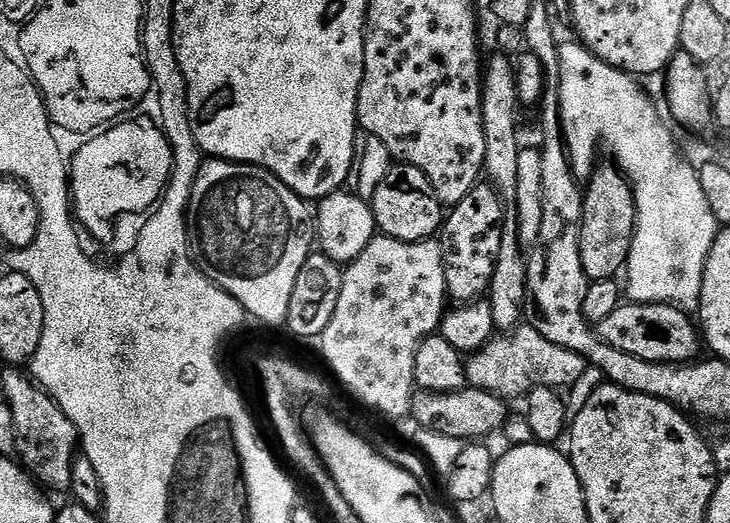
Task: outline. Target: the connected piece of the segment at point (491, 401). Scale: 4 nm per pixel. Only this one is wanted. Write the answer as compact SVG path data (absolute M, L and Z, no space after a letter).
M466 386L461 392L425 392L417 391L412 397L411 419L416 419L417 429L425 428L438 434L446 434L446 438L463 440L465 442L480 442L491 432L496 432L508 420L509 405L500 396L490 394L481 388Z

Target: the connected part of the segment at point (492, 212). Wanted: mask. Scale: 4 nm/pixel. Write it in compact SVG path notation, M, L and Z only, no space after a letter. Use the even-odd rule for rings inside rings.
M481 182L462 198L462 202L451 205L438 233L440 248L444 252L444 273L449 297L457 305L481 299L487 293L494 278L494 266L498 262L498 250L502 250L504 229L504 203L495 188Z

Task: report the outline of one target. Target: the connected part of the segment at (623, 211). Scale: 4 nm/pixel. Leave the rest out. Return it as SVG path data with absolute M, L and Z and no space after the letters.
M601 163L592 173L584 194L580 253L589 281L619 277L619 272L621 275L625 271L632 240L636 237L636 199L632 185L615 163L607 163Z

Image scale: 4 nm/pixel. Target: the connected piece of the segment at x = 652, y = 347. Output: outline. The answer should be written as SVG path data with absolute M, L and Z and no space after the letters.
M621 302L607 318L595 325L596 335L610 346L655 364L692 362L701 355L702 336L687 311L674 304L633 304Z

